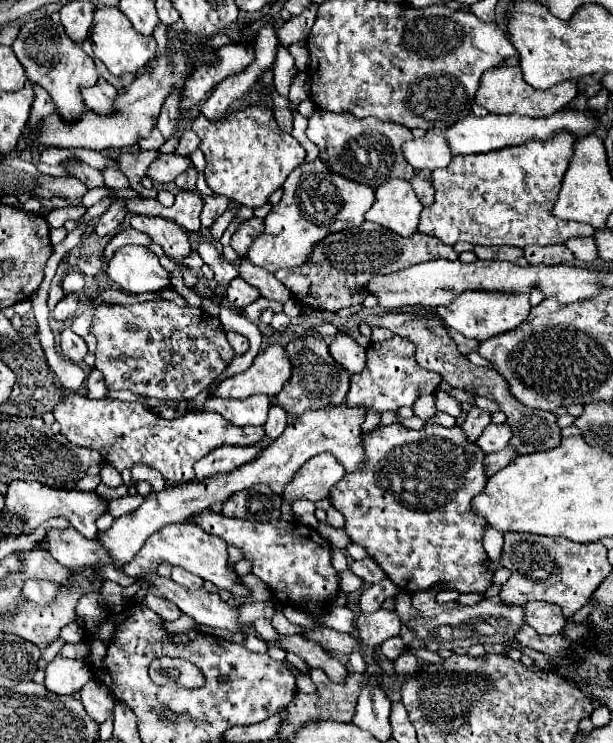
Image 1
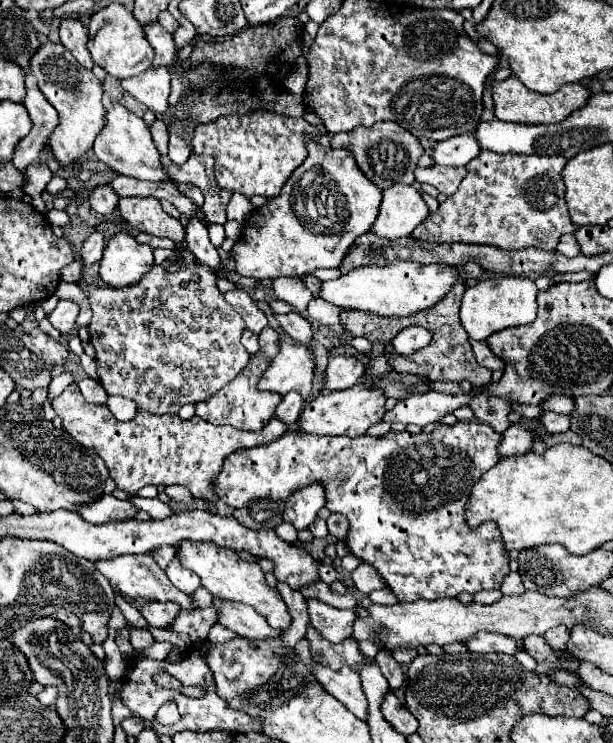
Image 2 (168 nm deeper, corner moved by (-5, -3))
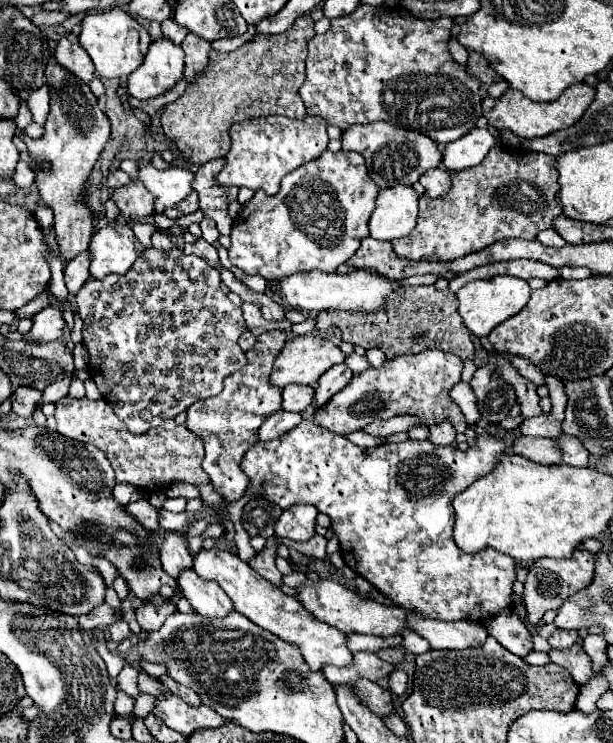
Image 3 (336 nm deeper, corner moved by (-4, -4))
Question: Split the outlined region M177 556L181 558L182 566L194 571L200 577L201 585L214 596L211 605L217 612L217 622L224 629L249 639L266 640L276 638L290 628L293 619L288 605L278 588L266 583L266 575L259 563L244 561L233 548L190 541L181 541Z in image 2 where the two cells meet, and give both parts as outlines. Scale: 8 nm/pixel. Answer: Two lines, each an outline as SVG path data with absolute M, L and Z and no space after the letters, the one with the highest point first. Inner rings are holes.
M181 541L177 546L177 556L181 558L182 566L191 569L200 577L201 585L206 587L213 596L250 605L266 619L267 625L270 625L273 630L283 632L290 628L293 619L288 605L283 596L280 596L278 588L270 587L266 583L266 575L259 563L244 561L233 548L190 541Z
M214 596L213 608L217 612L217 622L224 627L234 631L236 635L249 639L266 640L276 638L281 631L270 628L266 619L250 605L232 600L222 600Z

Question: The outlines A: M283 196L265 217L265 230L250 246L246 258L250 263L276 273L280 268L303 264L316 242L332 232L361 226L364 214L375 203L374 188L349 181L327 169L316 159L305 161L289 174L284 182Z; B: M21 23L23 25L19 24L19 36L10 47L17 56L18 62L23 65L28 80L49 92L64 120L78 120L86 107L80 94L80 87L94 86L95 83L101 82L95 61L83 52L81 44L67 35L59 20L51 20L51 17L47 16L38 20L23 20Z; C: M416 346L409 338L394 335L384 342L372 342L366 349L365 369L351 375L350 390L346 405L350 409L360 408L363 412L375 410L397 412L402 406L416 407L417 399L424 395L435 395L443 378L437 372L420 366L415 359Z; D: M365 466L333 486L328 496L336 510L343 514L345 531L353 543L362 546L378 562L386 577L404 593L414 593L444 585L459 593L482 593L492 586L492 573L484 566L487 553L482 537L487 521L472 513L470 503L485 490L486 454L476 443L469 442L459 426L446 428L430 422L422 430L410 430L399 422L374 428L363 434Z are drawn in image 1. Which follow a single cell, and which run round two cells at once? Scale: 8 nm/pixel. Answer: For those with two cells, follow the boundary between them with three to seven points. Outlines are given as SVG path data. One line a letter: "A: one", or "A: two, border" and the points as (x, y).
A: one
B: one
C: one
D: one

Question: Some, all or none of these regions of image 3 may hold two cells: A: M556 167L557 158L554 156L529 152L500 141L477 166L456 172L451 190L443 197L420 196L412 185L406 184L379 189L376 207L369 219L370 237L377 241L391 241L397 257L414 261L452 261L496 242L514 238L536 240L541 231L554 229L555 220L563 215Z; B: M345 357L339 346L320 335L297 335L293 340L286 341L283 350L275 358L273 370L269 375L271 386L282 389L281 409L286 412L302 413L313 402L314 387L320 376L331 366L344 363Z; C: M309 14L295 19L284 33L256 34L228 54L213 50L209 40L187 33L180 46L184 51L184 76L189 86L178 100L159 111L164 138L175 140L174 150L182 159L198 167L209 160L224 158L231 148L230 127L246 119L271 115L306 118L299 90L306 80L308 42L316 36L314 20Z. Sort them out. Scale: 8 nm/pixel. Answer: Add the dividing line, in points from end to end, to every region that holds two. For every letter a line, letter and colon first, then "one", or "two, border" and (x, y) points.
A: two, border (420, 196), (418, 198), (415, 225), (412, 230), (406, 235), (391, 241)
B: two, border (313, 387), (301, 383), (288, 383), (282, 389)
C: two, border (211, 48), (207, 54), (207, 64), (189, 83)

